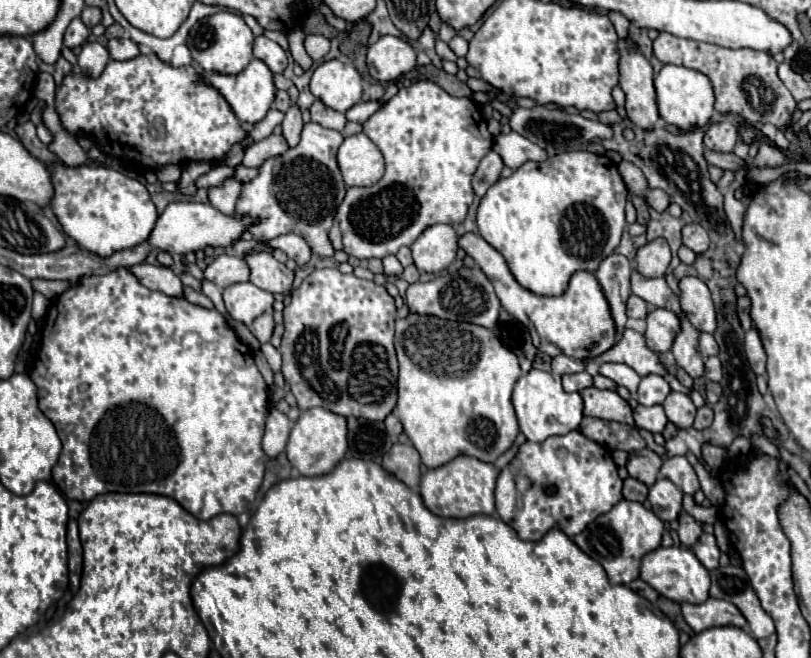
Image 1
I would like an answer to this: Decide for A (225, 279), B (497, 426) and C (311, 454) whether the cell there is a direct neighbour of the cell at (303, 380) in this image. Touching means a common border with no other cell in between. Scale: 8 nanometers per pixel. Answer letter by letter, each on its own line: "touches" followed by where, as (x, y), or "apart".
A: apart
B: touches (397, 362)
C: touches (326, 409)

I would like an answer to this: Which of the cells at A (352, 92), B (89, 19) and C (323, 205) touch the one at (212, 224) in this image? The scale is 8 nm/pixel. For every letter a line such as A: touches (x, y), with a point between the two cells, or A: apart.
A: apart
B: apart
C: touches (250, 216)

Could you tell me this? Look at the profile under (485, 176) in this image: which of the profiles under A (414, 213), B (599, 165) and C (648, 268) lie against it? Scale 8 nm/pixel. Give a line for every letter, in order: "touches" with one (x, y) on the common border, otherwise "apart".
A: touches (475, 171)
B: touches (489, 188)
C: apart

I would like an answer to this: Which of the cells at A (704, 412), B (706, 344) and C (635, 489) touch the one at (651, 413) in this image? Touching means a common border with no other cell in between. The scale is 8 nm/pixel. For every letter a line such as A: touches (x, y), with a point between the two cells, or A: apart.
A: apart
B: apart
C: apart

